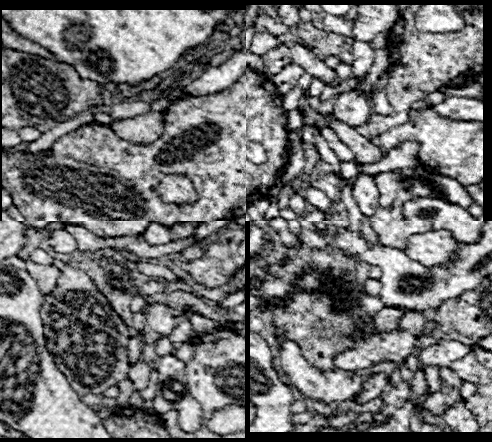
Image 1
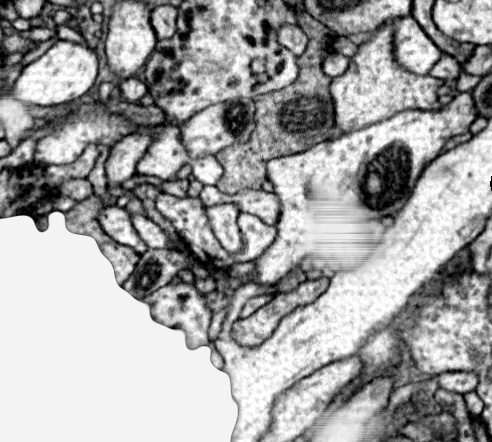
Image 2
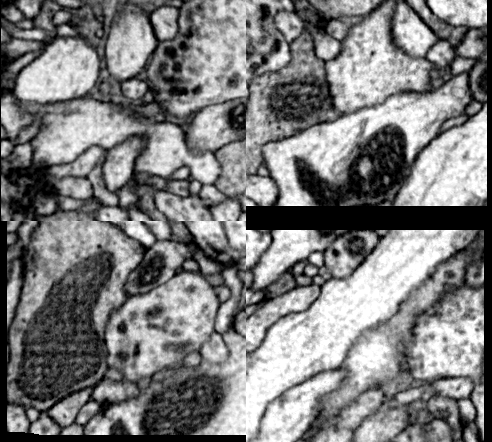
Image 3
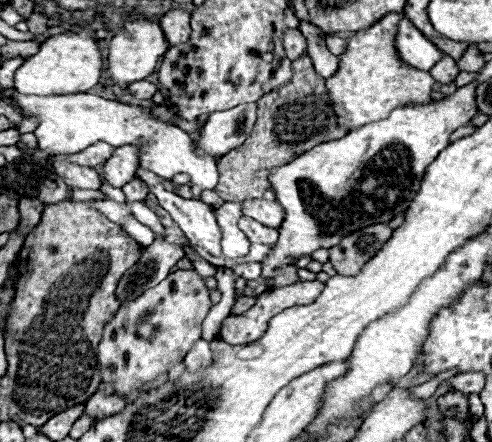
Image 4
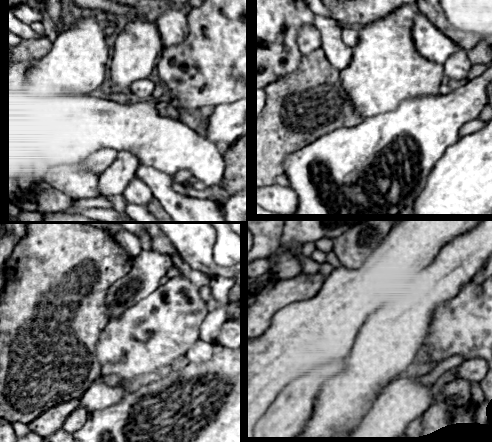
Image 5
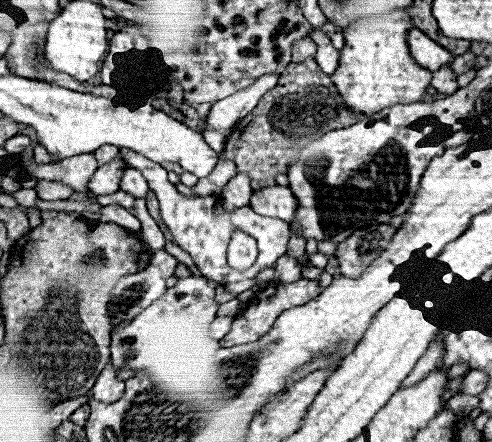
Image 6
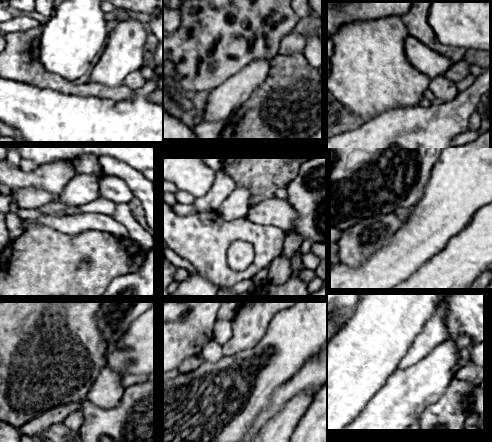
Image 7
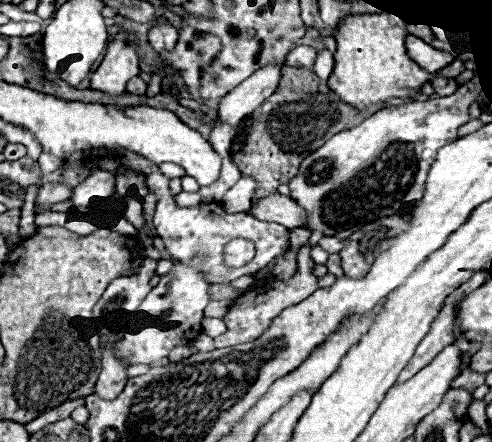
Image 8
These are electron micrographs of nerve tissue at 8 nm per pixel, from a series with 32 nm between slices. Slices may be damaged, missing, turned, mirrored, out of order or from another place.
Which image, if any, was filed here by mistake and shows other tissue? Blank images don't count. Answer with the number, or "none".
1

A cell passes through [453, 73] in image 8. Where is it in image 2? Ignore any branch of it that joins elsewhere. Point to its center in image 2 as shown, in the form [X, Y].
[483, 61]

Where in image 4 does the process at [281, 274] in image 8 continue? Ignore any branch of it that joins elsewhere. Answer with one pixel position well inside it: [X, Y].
[287, 276]

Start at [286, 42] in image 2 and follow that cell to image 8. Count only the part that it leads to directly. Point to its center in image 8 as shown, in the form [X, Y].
[302, 57]

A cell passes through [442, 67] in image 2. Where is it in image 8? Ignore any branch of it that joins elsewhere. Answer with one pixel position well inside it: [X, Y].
[444, 86]

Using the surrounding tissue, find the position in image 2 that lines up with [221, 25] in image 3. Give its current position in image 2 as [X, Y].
[220, 25]

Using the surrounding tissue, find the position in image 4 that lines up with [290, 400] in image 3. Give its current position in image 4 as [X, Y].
[298, 387]

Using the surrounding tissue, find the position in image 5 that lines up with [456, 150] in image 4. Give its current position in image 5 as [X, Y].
[463, 147]

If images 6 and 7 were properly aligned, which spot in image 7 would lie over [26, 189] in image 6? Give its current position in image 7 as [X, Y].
[2, 197]

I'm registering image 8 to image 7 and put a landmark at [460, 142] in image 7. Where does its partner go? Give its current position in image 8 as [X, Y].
[461, 133]

